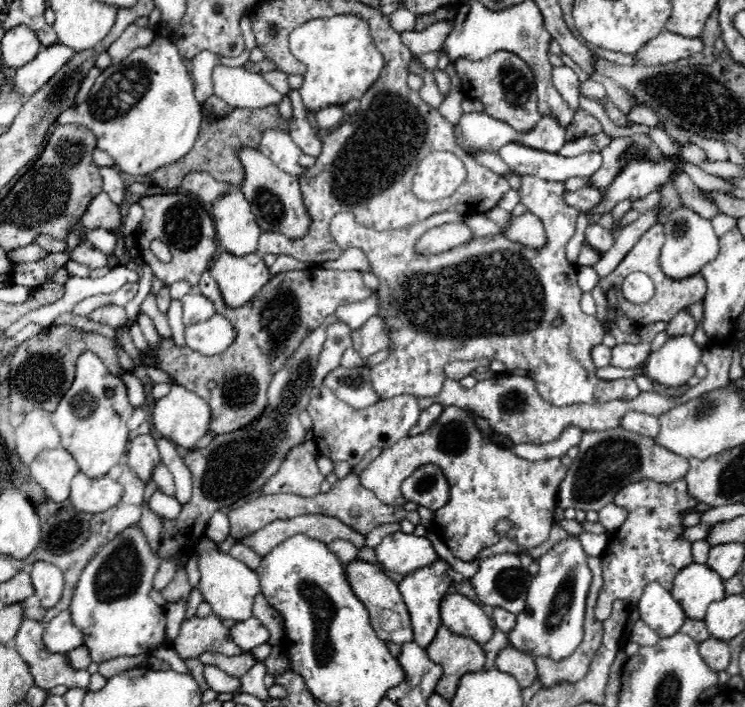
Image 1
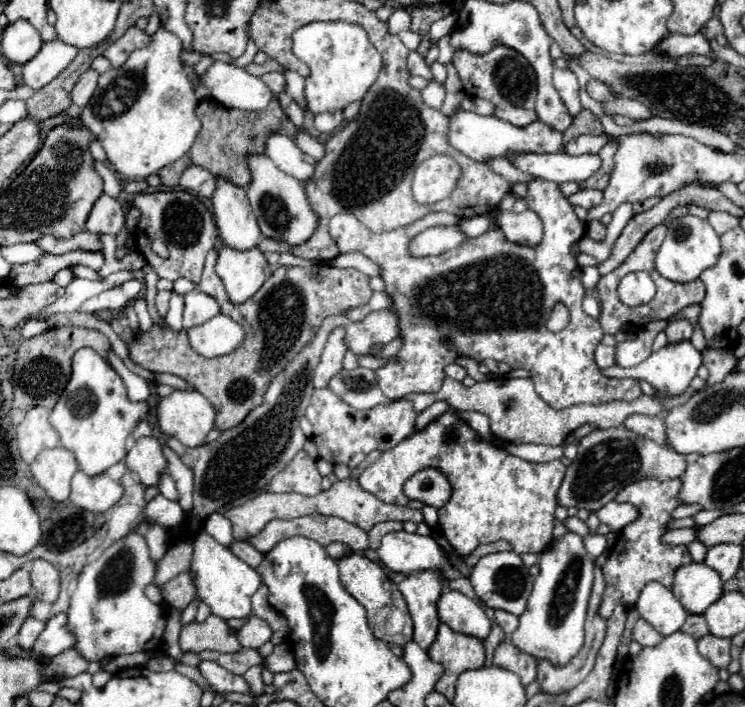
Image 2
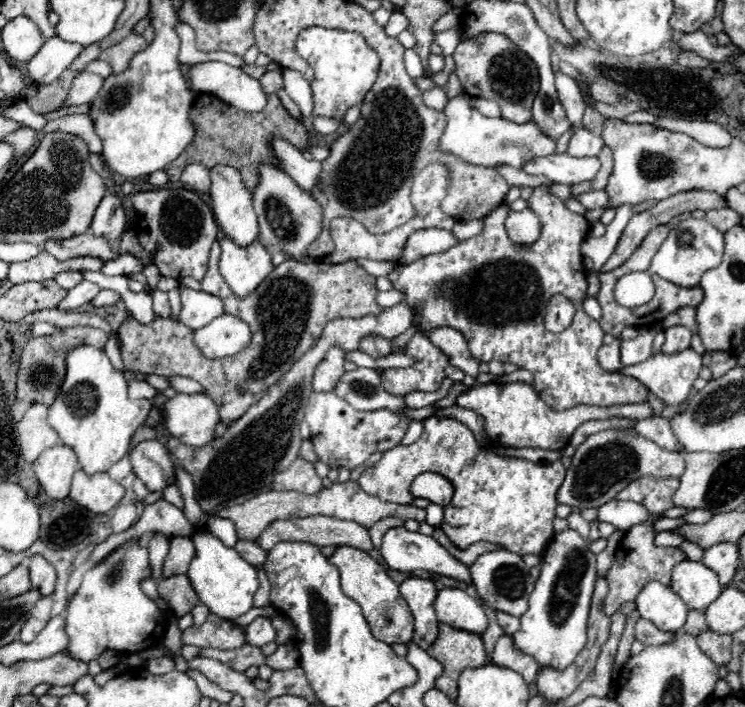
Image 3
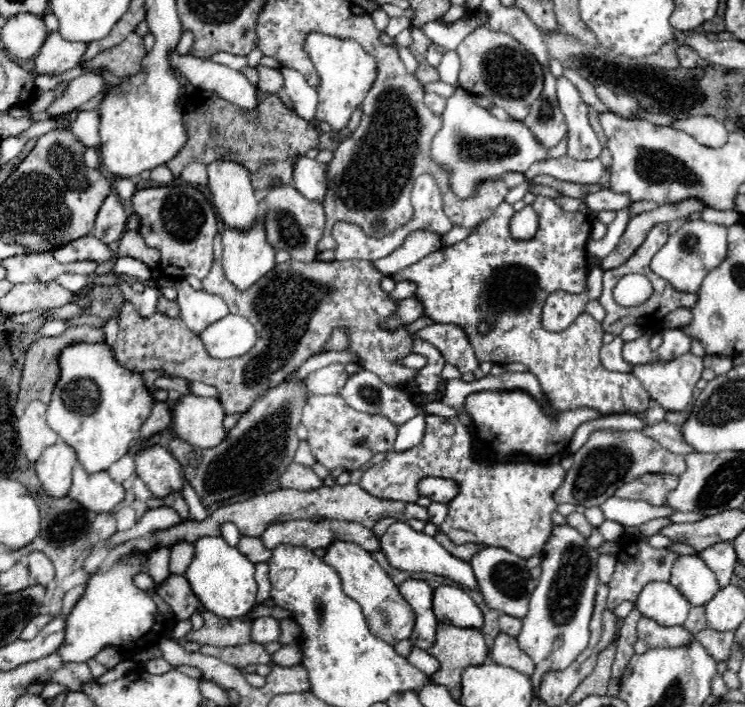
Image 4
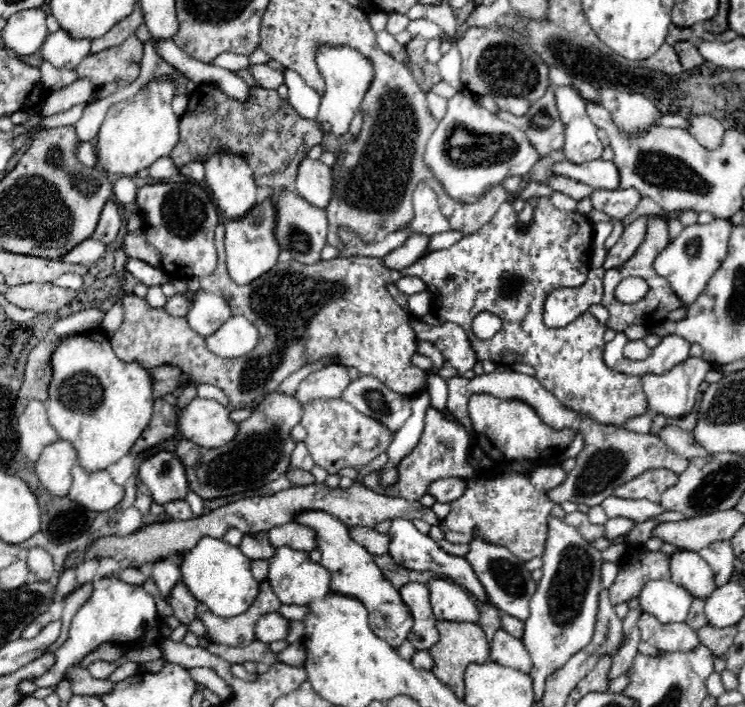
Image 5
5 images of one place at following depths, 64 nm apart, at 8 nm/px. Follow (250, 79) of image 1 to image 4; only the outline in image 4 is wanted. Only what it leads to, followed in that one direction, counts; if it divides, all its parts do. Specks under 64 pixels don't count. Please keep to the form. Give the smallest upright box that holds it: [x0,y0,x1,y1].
[172,52,258,110]

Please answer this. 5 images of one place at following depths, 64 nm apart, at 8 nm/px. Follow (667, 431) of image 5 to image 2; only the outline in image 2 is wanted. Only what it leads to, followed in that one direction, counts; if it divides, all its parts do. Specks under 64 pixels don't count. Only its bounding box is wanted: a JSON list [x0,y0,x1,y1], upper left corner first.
[624,414,666,446]

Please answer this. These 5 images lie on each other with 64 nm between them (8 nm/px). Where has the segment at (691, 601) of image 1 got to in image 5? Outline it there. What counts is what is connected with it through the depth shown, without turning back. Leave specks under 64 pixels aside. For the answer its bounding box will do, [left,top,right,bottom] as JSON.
[670,550,714,600]

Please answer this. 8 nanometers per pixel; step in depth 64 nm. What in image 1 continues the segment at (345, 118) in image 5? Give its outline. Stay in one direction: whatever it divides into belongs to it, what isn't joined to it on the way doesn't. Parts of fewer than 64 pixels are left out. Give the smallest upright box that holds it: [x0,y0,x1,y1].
[290,14,384,110]

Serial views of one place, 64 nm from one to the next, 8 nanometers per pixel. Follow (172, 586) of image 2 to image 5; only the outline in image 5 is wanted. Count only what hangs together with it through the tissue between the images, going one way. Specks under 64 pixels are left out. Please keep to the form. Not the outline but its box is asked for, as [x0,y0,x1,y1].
[168,582,198,624]

